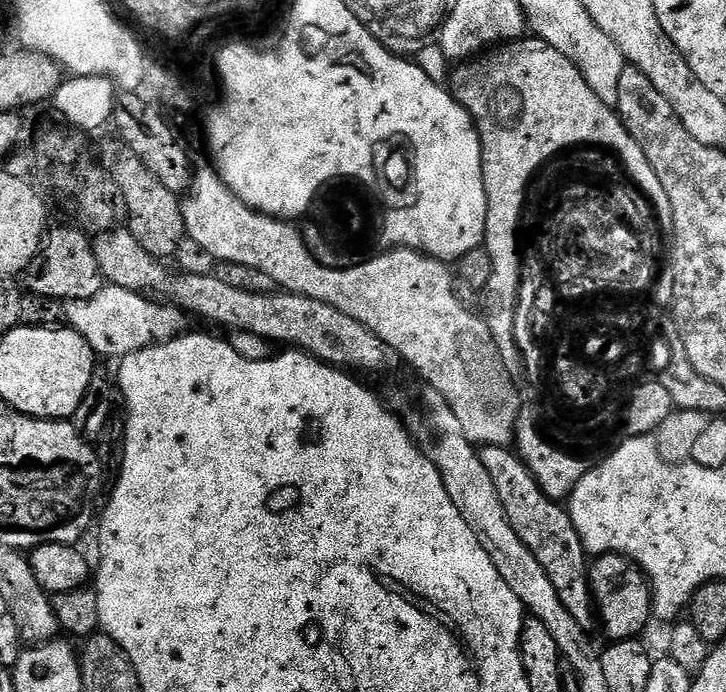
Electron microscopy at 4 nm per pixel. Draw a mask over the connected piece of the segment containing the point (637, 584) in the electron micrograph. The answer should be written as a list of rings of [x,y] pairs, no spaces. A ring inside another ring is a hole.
[[[608,552],[605,556],[595,557],[588,565],[588,588],[592,591],[592,602],[598,624],[604,627],[604,632],[609,641],[634,640],[643,637],[644,627],[648,619],[653,619],[652,610],[652,587],[648,584],[648,577],[636,564],[632,563],[627,556],[619,552]]]

